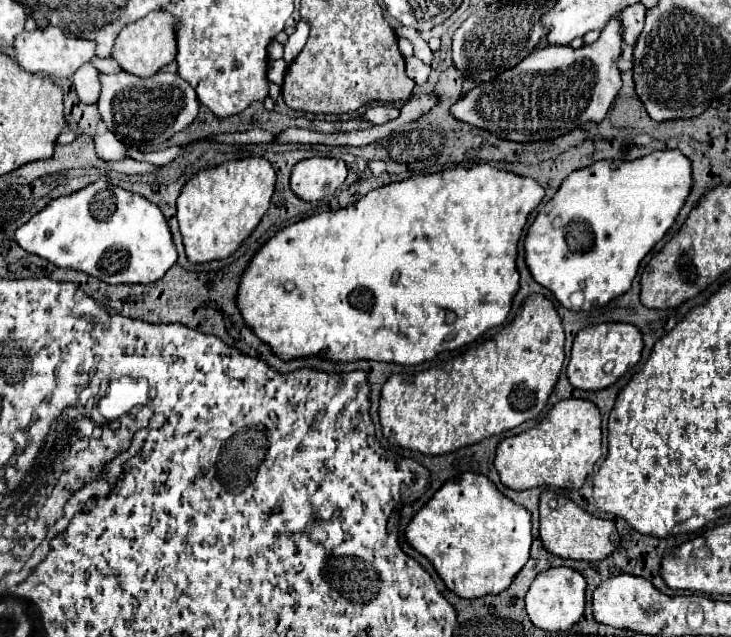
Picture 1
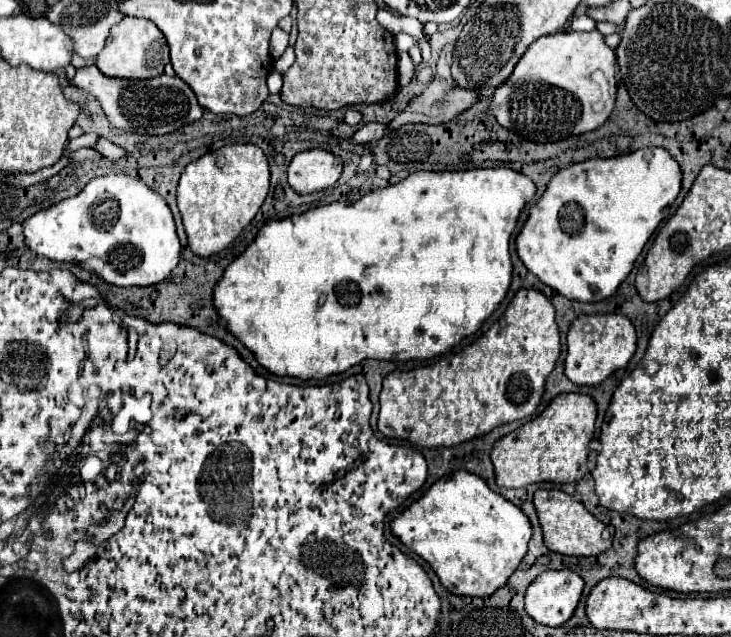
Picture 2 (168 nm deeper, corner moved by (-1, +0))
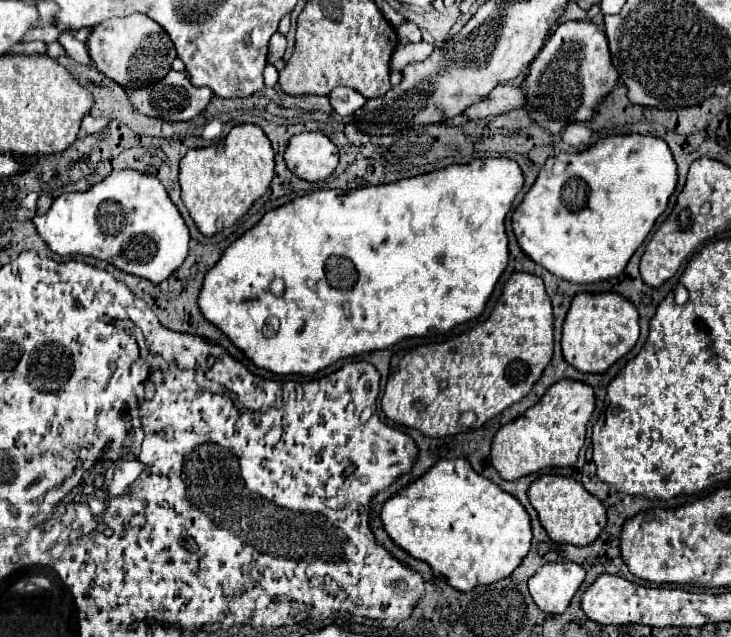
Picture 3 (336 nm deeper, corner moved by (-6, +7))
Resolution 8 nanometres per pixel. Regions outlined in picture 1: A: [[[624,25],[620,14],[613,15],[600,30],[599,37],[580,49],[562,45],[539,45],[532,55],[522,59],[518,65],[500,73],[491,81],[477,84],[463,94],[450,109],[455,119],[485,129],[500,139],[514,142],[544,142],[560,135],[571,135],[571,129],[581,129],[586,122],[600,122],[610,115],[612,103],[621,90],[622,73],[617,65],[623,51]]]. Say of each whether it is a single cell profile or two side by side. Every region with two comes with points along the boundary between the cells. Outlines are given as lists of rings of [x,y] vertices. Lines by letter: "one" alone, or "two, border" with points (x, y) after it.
A: one

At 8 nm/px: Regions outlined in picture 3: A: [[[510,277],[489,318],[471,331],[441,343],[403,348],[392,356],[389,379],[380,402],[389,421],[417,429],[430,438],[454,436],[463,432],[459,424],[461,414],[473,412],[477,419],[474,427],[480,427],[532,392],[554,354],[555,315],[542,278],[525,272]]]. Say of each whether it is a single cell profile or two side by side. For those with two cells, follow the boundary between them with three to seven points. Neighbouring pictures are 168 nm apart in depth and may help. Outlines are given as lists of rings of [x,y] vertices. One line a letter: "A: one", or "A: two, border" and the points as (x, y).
A: one

